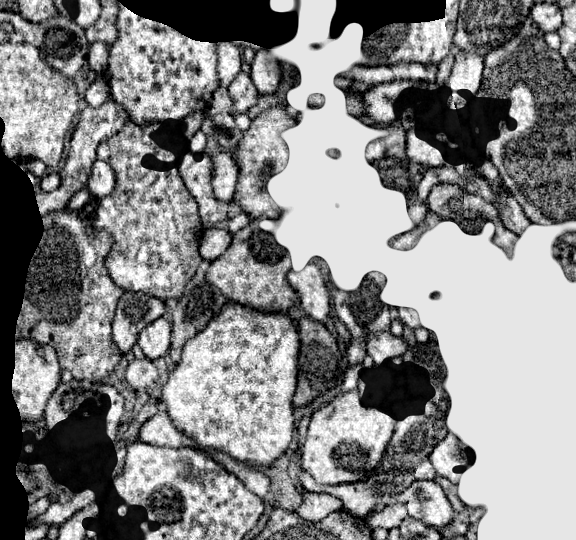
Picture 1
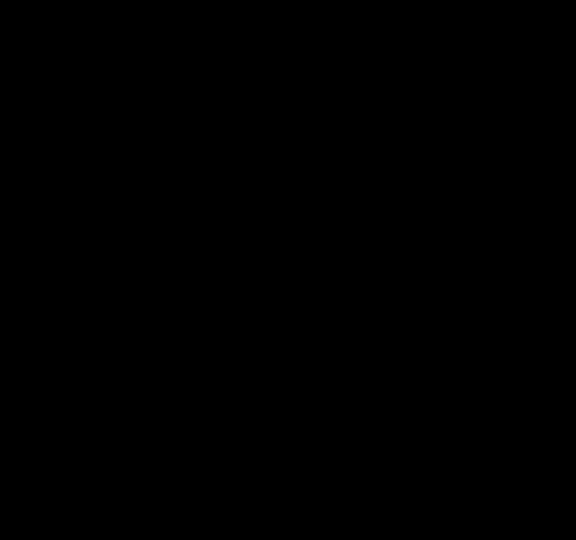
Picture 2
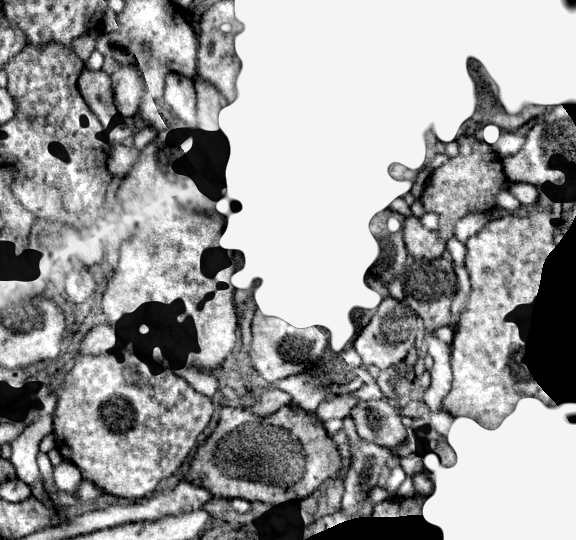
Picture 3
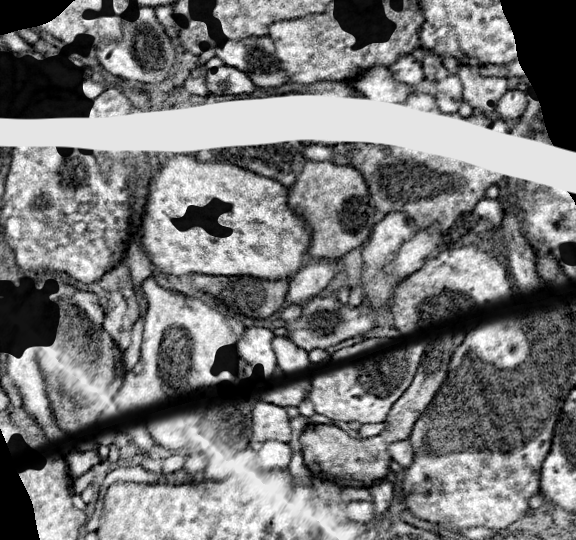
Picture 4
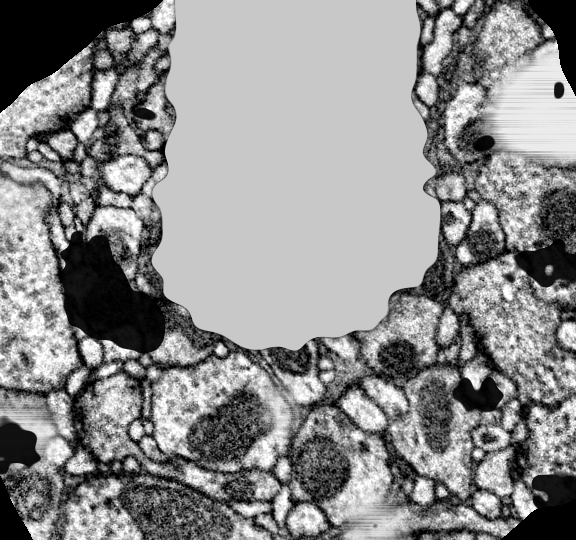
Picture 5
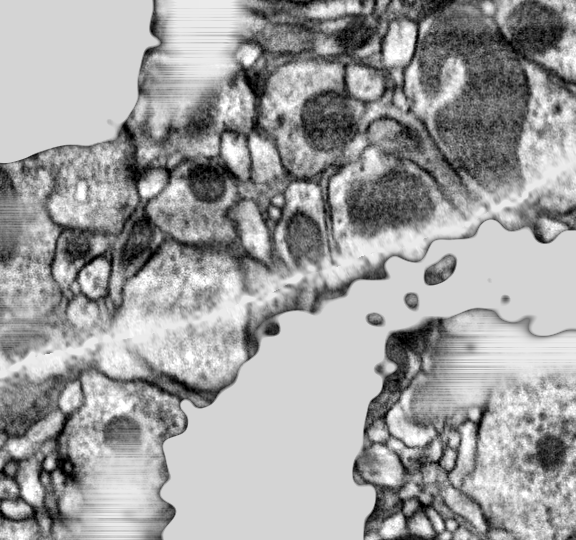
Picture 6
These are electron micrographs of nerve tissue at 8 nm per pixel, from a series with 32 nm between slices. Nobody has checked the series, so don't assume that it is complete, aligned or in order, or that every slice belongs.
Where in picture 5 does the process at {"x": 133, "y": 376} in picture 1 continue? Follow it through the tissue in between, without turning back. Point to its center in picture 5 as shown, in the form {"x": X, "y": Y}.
{"x": 449, "y": 185}

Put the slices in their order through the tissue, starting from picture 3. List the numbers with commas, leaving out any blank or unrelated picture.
3, 1, 6, 5, 4

